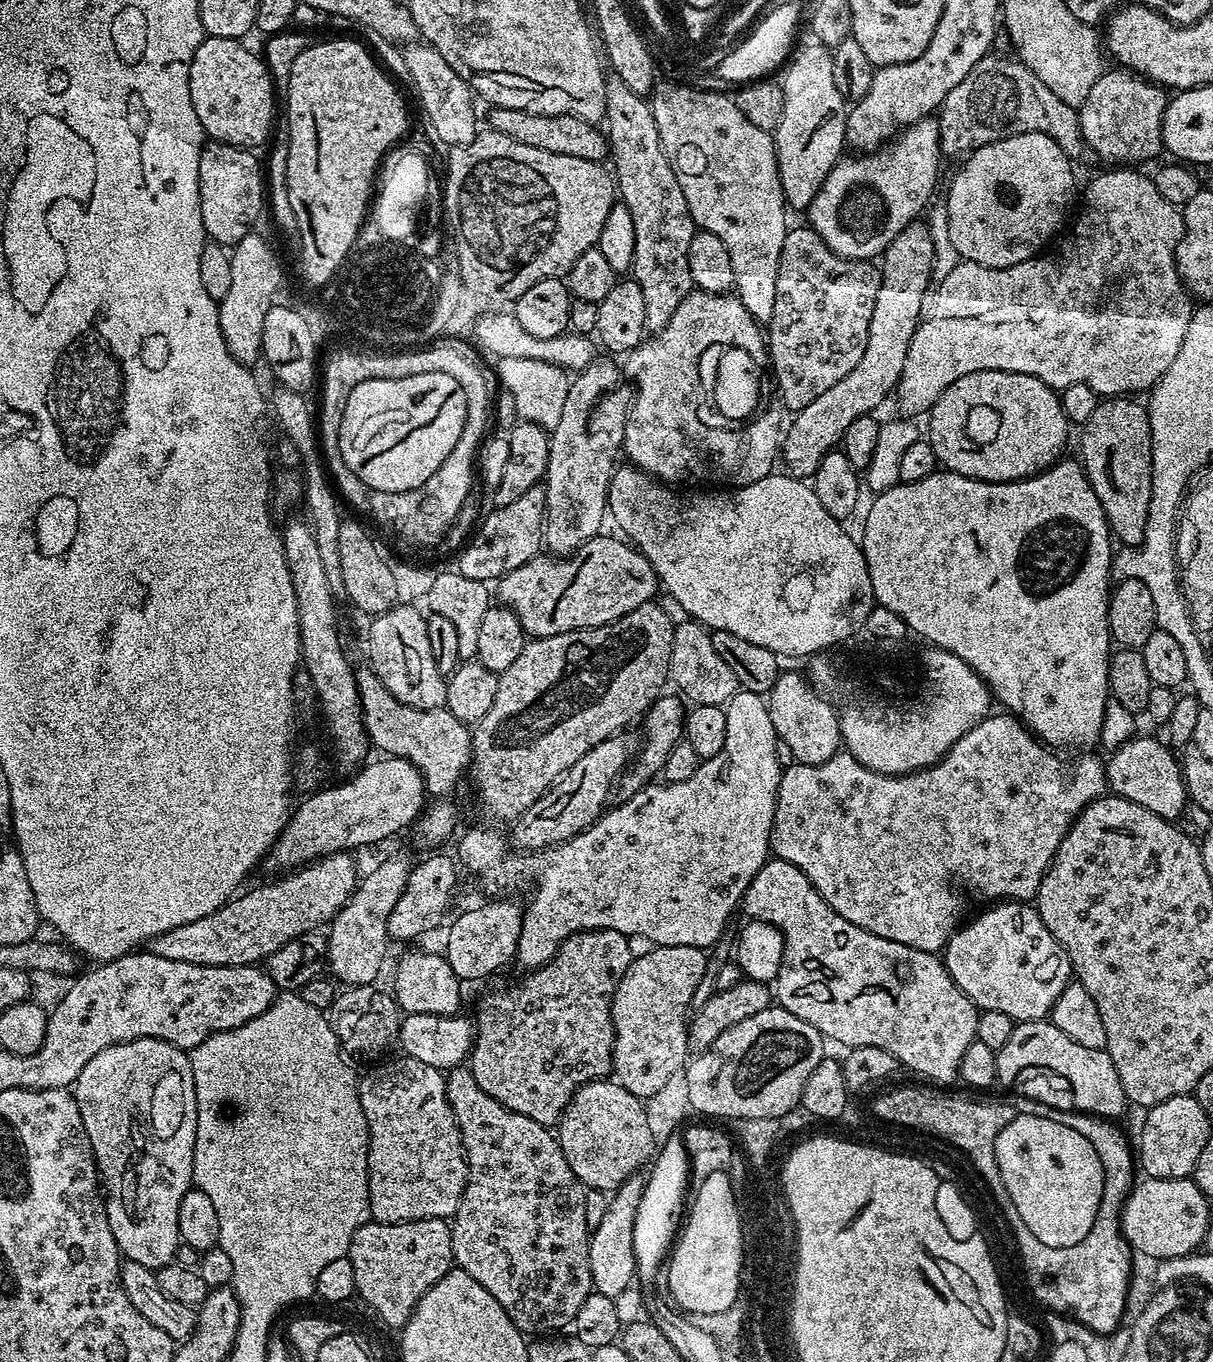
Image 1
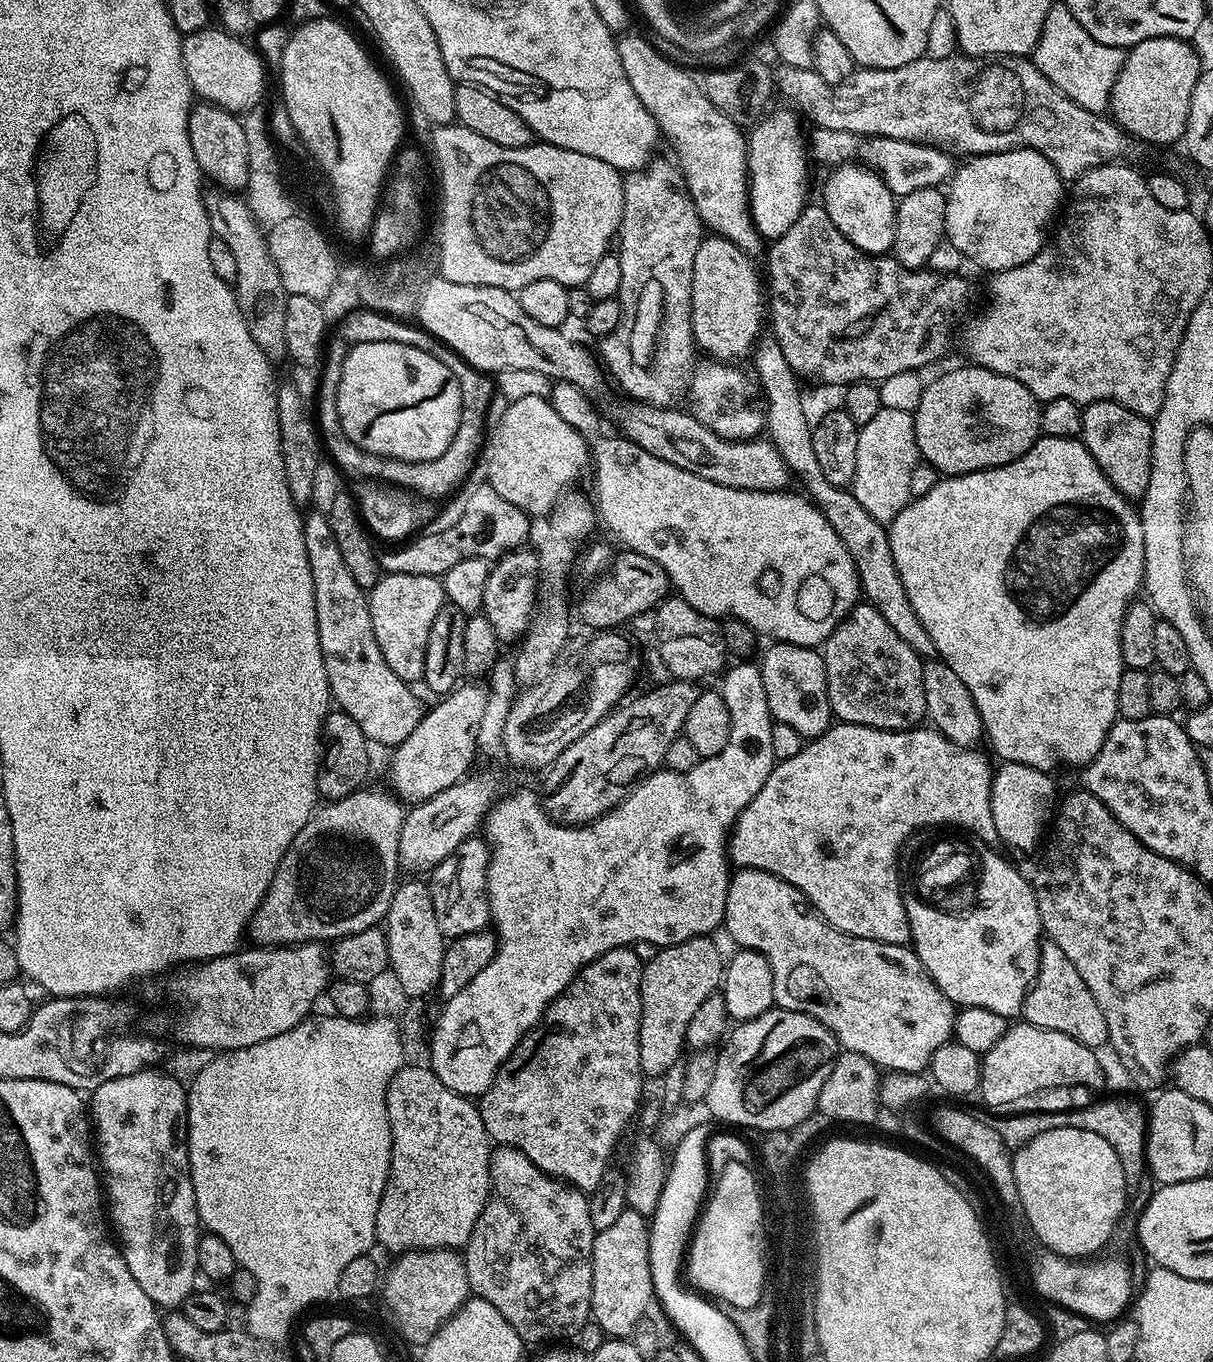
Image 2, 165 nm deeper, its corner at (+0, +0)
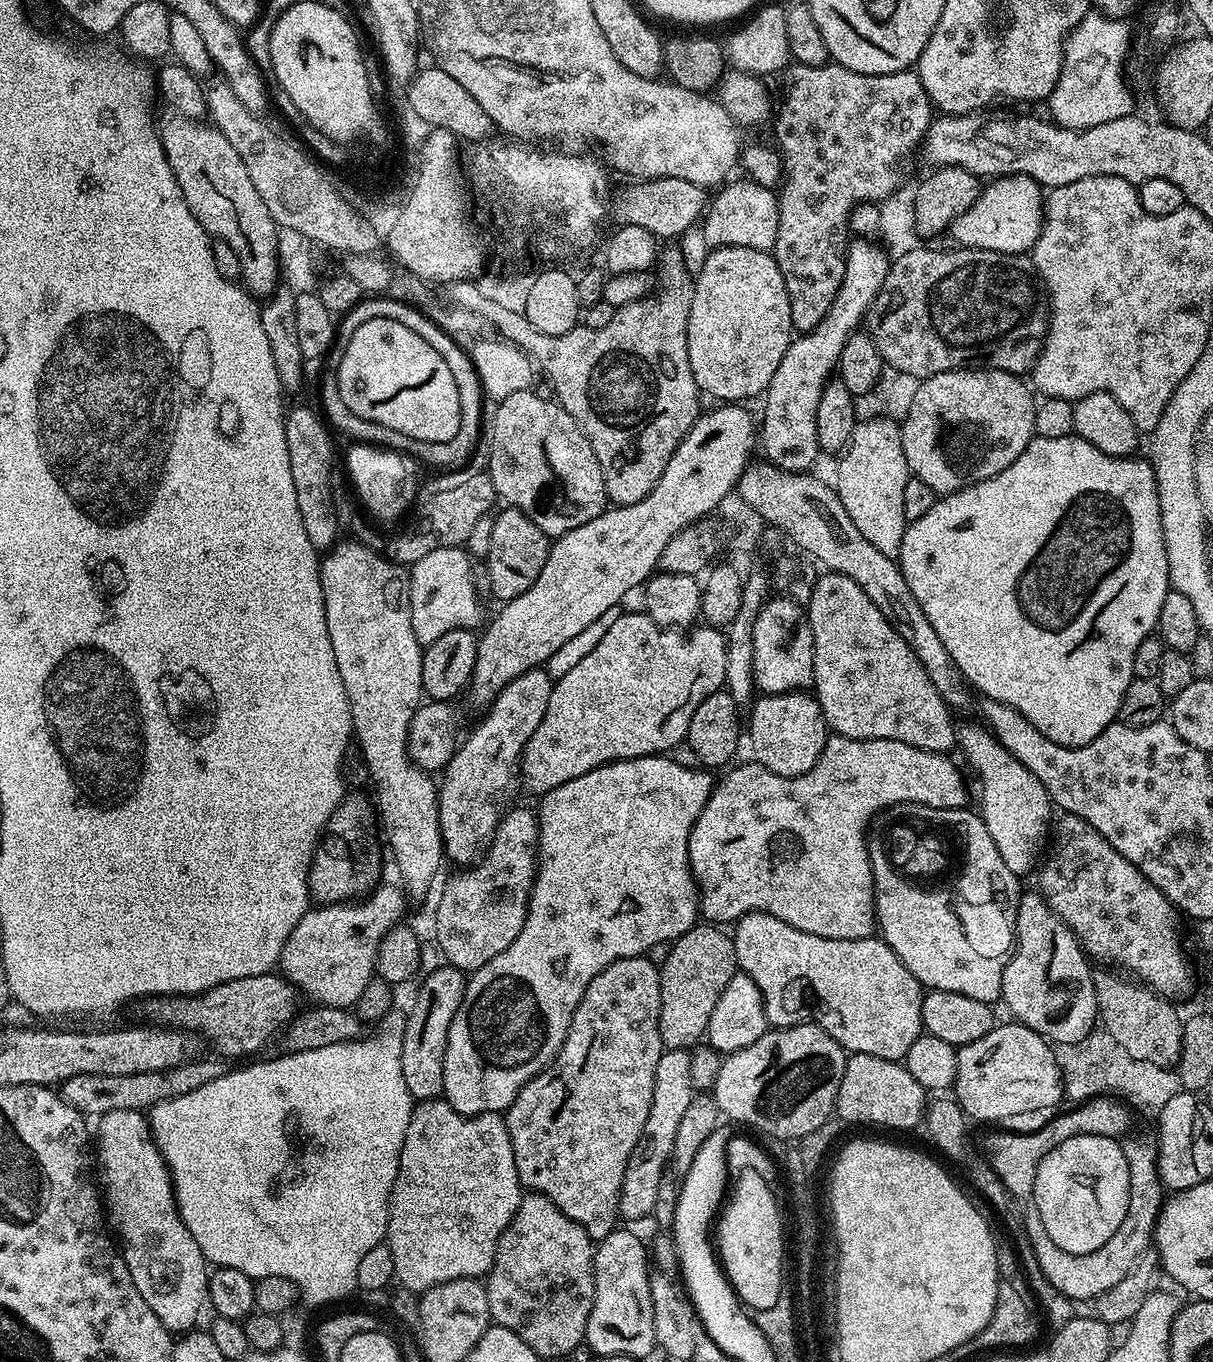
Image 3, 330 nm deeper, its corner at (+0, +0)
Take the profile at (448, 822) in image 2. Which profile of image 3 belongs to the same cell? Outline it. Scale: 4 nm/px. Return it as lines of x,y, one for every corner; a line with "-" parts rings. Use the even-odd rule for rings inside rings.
625,611
621,614
618,622
614,622
614,626
610,626
610,630
606,630
602,642
598,642
598,646
594,646
594,650
590,650
590,654
586,654
586,658
582,658
582,662
578,662
578,666
574,666
574,670
566,670
566,674
553,683
550,702
546,706
546,714
542,714
542,722
538,722
538,730
534,730
534,734
530,734
530,742
526,742
524,753
520,756
518,772
522,777
522,784
524,780
525,786
530,791
536,792
535,794
543,794
554,790
558,786
562,786
562,782
570,782
574,778
578,778
582,774
600,768
614,760
633,760
639,756
659,756
671,753
673,748
687,741
690,718
694,718
694,710
698,710
698,706
702,706
702,702
706,698
710,698
710,694
724,688
728,642
725,633
721,629
711,626
696,626
685,634
680,630
660,628
648,616
647,611
639,611

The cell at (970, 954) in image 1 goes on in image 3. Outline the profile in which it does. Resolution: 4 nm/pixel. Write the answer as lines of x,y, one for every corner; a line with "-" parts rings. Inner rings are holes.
896,804
893,808
885,808
875,823
871,825
868,836
868,857
872,863
874,886
876,887
876,922
879,935
884,943
890,946
890,950
894,950
894,954
898,954
898,958
902,958
906,970
910,970
910,974
914,974
914,978
918,978
918,982
925,989
950,990
954,994
966,994
966,998
978,998
978,1002
995,1005
1000,1000
1002,974
1006,970
1008,959
1012,956
1016,943
1016,911
1022,895
1022,887
1020,888
1021,881
1002,860
994,839
991,838
984,825
982,816
973,812
968,808
931,808
921,804
-
916,831
920,831
924,835
924,844
906,845
904,852
908,857
898,861
897,864
892,864
891,858
884,852
894,851
903,842
904,836

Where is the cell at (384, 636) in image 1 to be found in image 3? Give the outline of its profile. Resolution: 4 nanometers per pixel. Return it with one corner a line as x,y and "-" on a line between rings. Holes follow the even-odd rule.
463,547
435,548
426,554
426,558
418,558
418,562
411,565
408,578
410,618
421,646
442,638
446,630
461,626
472,630
481,627
485,619
484,608
480,605
483,604
481,597
476,595
474,585
470,582
470,566
471,559

